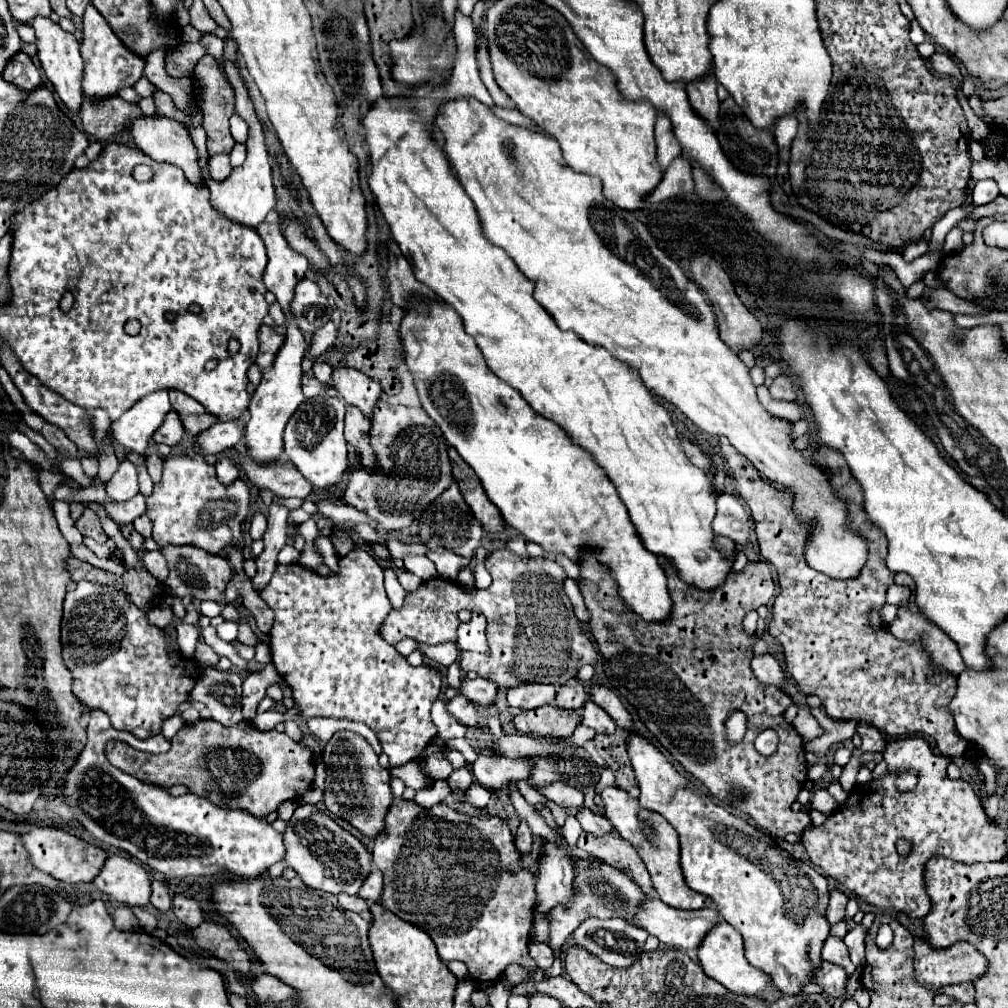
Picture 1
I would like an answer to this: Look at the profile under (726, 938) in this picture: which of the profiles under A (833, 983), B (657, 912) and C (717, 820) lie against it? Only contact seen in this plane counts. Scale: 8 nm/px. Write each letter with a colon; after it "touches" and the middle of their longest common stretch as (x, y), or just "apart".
A: apart
B: touches (706, 931)
C: touches (744, 953)

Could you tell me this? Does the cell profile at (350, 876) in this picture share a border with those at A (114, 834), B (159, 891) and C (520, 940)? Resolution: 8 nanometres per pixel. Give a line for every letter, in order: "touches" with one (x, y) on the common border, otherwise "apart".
A: touches (284, 847)
B: apart
C: touches (371, 855)

